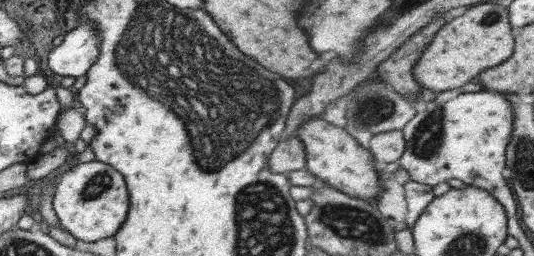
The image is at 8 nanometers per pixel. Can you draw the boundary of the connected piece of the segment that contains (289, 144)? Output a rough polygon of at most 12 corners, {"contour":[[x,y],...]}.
{"contour":[[284,138],[270,157],[272,172],[289,175],[308,164],[306,145]]}

